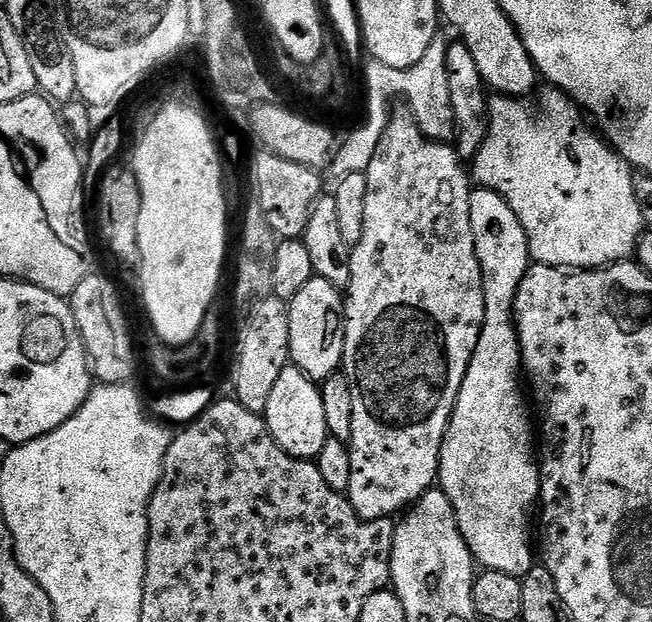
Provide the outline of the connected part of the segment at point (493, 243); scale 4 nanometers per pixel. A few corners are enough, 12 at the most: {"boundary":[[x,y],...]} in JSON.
{"boundary":[[473,187],[486,318],[438,484],[481,569],[534,566],[540,466],[514,313],[533,259]]}

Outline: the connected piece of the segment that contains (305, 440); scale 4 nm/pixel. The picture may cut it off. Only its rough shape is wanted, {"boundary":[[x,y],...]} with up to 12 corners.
{"boundary":[[282,370],[262,413],[296,460],[315,461],[330,438],[321,385]]}

